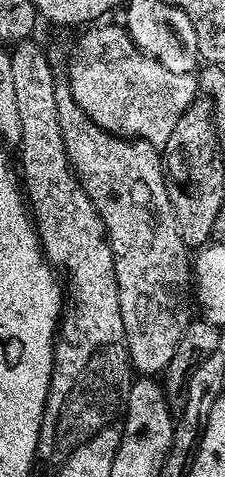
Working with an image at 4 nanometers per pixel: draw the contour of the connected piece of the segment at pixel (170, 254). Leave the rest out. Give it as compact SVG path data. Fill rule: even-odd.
M68 82L57 83L55 105L59 133L69 158L69 166L105 222L109 248L113 250L113 268L119 289L119 313L123 317L127 358L134 372L141 371L137 373L145 377L160 376L175 355L175 349L191 321L191 259L189 255L185 256L185 243L181 240L184 238L173 219L173 206L165 188L162 152L142 139L126 139L95 125L95 121L91 121L91 117L87 117L87 113L83 113L83 109L79 109L73 100Z

